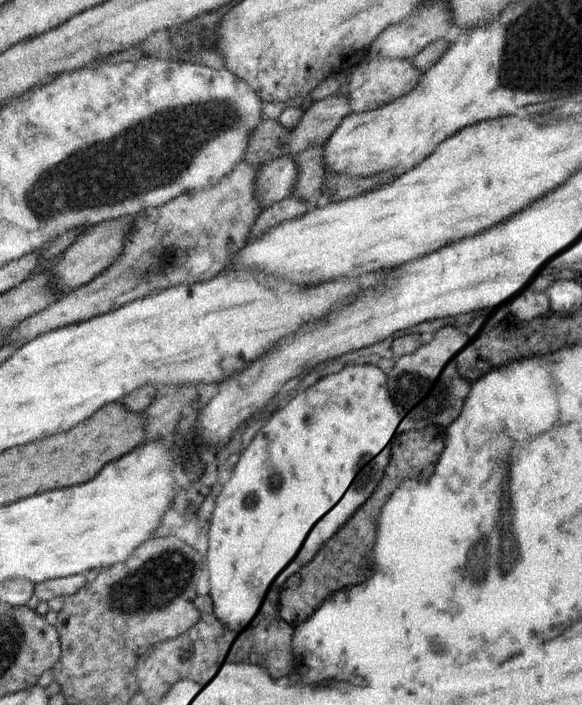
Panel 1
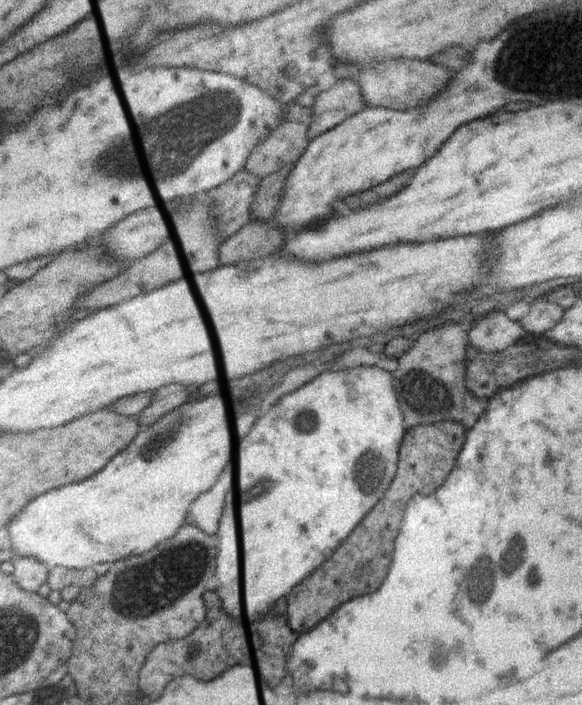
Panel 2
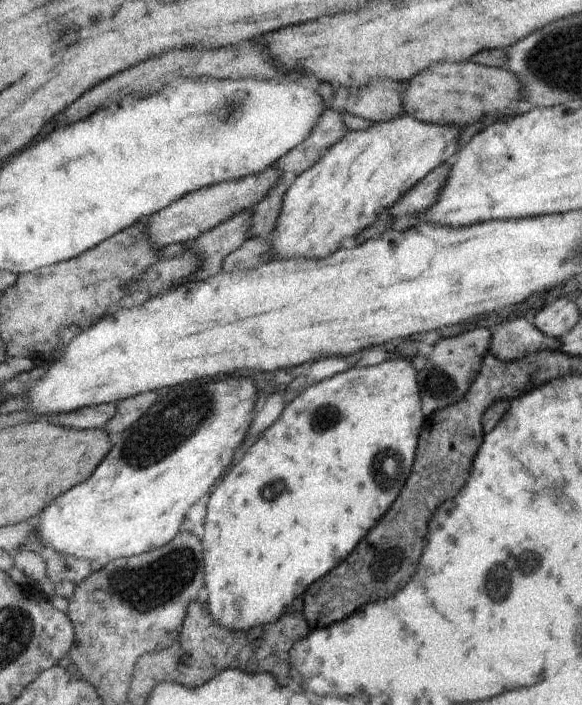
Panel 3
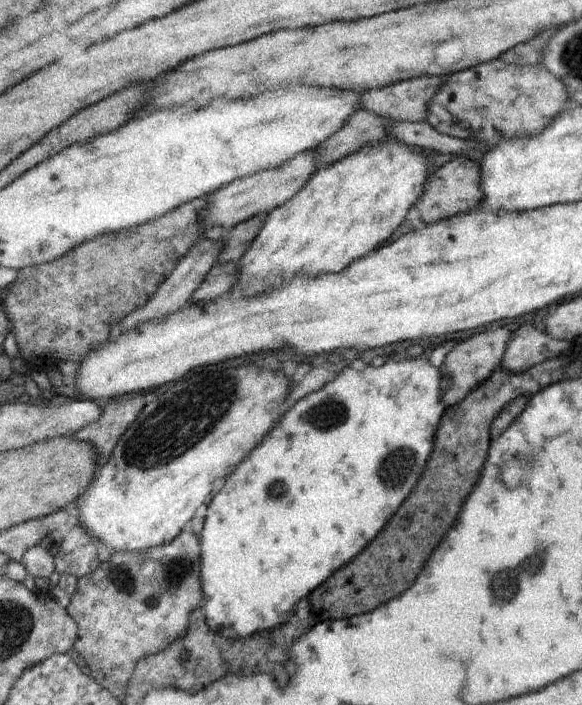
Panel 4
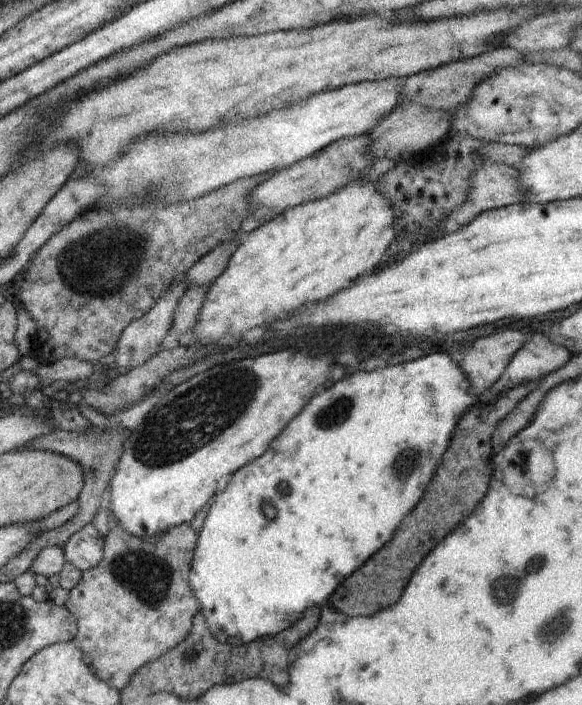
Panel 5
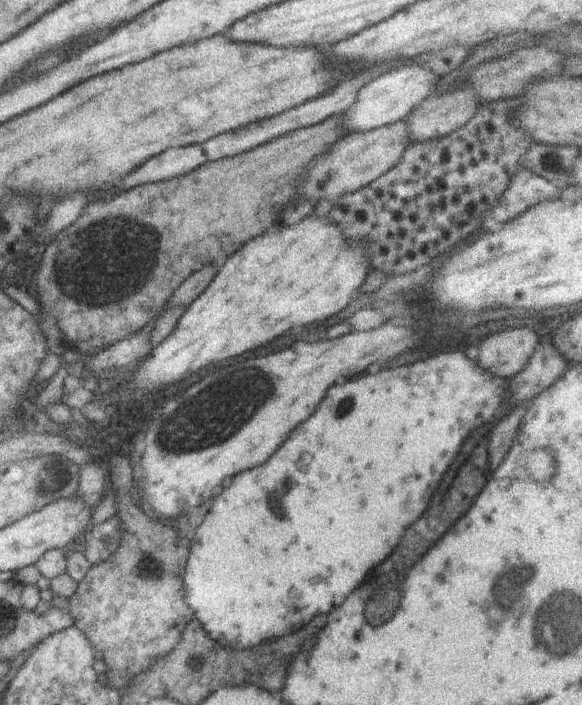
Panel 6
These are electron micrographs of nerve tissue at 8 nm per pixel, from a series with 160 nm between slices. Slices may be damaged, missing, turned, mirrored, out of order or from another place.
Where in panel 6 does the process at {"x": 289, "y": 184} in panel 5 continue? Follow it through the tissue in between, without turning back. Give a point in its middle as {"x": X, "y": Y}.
{"x": 359, "y": 159}

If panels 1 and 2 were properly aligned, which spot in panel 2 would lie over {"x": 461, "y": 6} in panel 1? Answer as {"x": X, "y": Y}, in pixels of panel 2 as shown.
{"x": 452, "y": 4}

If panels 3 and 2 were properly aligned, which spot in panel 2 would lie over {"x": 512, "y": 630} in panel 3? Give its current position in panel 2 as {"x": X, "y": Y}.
{"x": 502, "y": 633}

